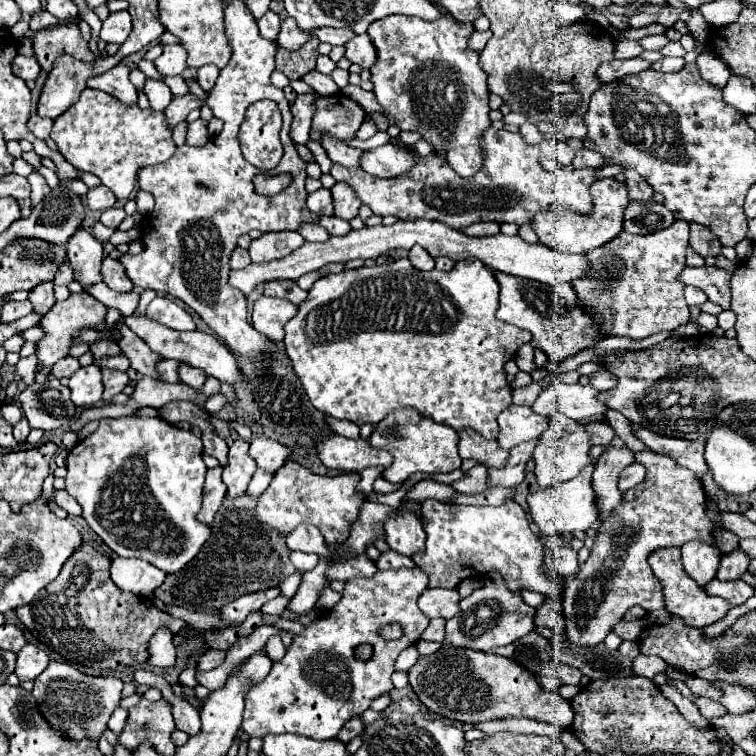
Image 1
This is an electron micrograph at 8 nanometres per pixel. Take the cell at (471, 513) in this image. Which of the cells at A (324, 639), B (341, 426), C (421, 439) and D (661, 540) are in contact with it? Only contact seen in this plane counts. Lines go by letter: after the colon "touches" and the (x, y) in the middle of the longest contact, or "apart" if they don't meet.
A: touches (424, 573)
B: apart
C: apart
D: touches (562, 589)

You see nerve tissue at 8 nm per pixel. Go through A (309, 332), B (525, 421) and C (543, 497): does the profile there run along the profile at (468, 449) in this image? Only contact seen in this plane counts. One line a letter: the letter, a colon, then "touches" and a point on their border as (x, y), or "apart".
A: touches (477, 432)
B: touches (500, 446)
C: apart

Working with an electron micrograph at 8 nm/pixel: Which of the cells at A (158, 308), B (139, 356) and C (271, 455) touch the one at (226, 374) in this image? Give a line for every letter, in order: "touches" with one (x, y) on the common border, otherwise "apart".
A: touches (167, 325)
B: touches (141, 339)
C: apart

